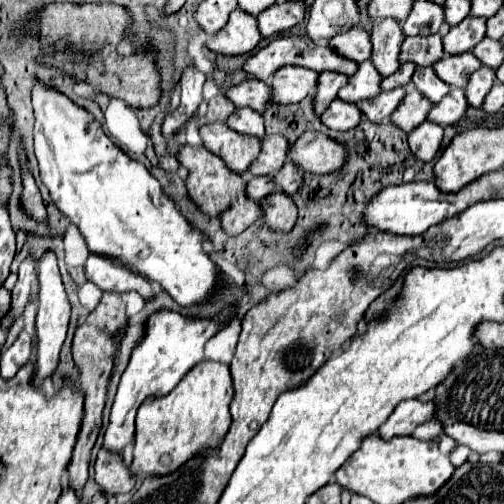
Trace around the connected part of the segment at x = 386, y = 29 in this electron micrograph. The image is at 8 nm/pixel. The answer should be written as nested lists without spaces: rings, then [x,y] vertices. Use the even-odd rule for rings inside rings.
[[[381,20],[373,32],[373,50],[379,60],[373,60],[377,72],[387,78],[399,68],[399,48],[405,40],[401,24],[395,20]]]

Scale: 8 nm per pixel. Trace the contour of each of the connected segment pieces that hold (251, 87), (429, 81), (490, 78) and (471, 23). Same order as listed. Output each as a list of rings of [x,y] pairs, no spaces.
[[[247,78],[235,86],[231,86],[227,92],[225,92],[225,98],[231,100],[237,108],[243,108],[243,106],[249,106],[257,112],[263,112],[269,104],[269,98],[271,98],[271,88],[261,82],[261,80],[255,80],[255,78]]]
[[[417,68],[415,74],[413,74],[413,84],[415,88],[431,102],[439,102],[447,92],[447,84],[443,84],[439,78],[435,78],[435,72],[433,68]]]
[[[481,66],[477,72],[473,72],[473,76],[465,88],[467,90],[467,104],[471,108],[479,108],[493,84],[495,84],[495,70]]]
[[[467,16],[461,24],[453,26],[443,36],[443,48],[447,54],[463,54],[473,50],[475,44],[479,44],[485,38],[485,22],[483,18]]]

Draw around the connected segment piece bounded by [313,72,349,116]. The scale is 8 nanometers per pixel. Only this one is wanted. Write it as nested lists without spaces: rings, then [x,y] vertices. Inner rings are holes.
[[[321,72],[317,80],[317,92],[313,96],[313,112],[319,116],[319,100],[321,100],[321,112],[327,108],[331,100],[337,98],[337,92],[347,84],[347,76],[337,72]]]

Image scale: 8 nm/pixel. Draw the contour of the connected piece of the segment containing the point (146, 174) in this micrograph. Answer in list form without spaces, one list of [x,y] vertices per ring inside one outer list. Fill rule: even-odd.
[[[37,82],[33,108],[41,182],[47,186],[57,210],[79,228],[91,250],[85,264],[87,280],[109,292],[135,290],[143,300],[153,300],[161,286],[183,308],[209,300],[221,274],[203,248],[207,236],[175,210],[173,200],[151,172],[115,146],[87,110],[75,106],[57,90]]]

